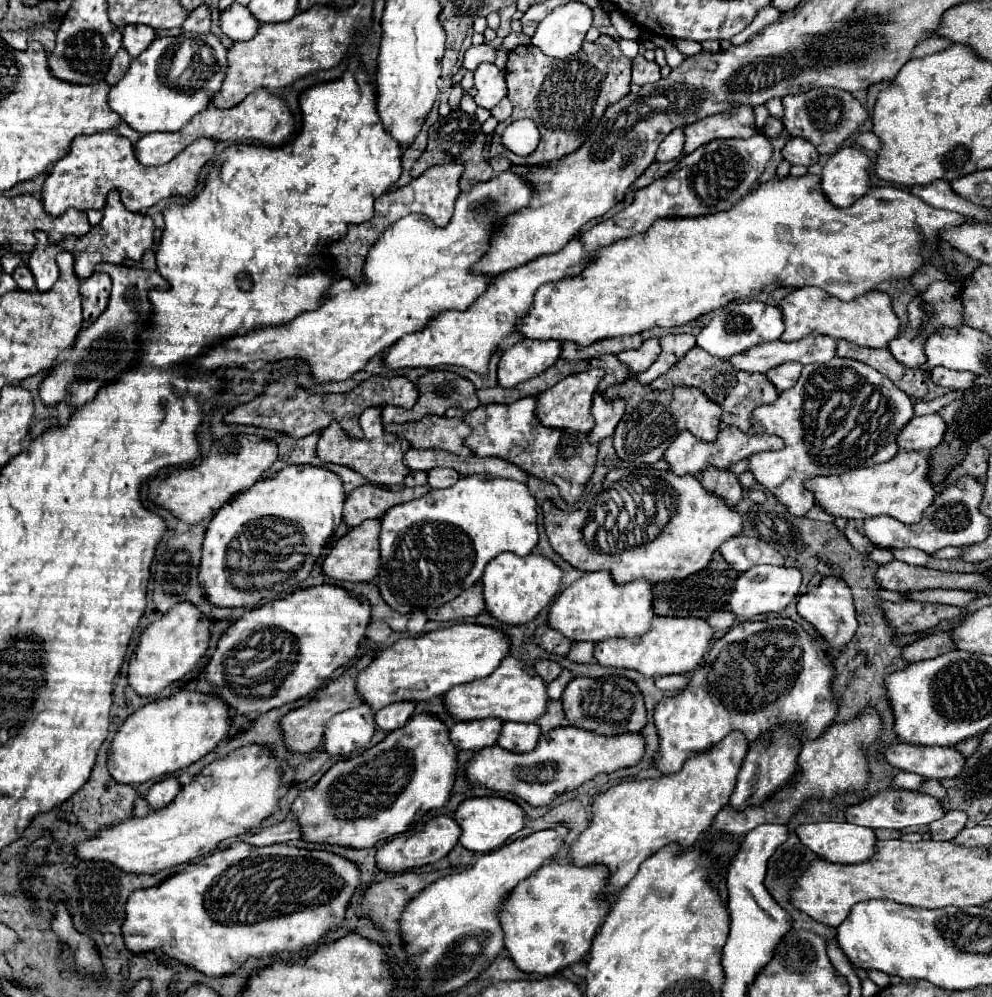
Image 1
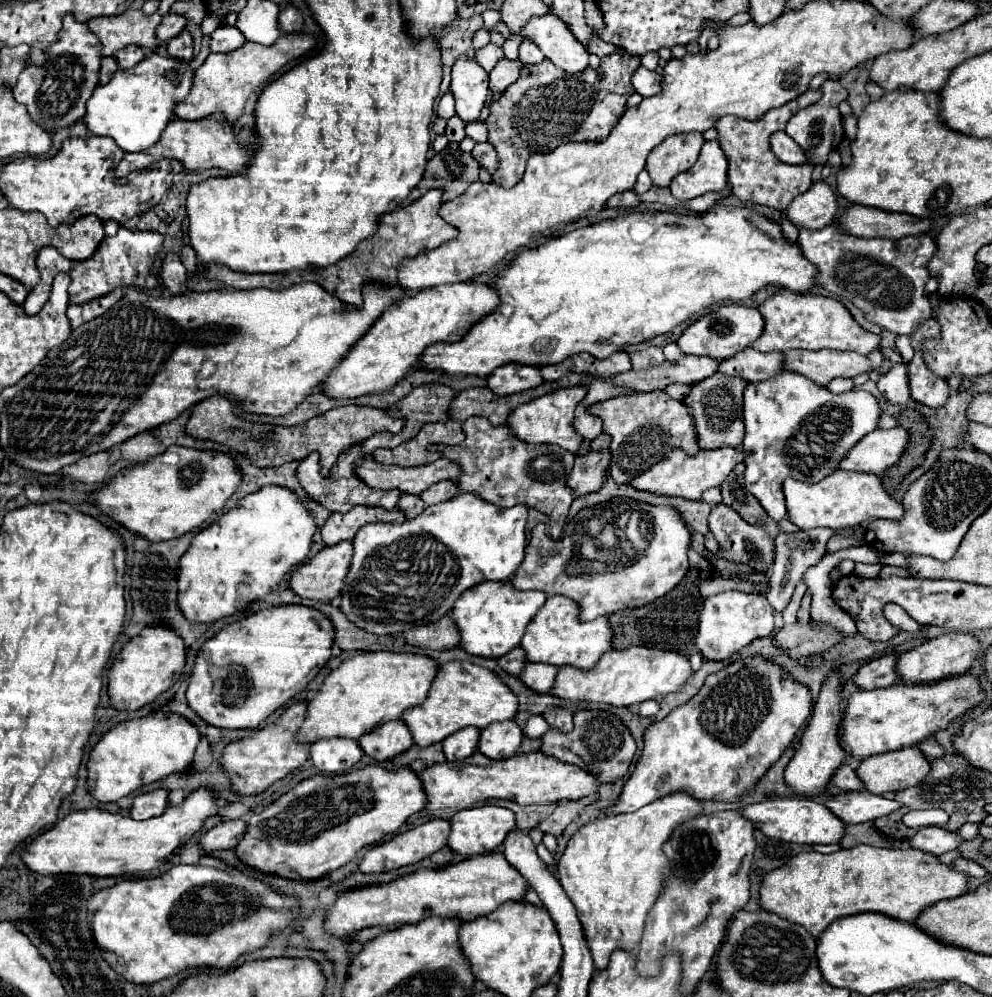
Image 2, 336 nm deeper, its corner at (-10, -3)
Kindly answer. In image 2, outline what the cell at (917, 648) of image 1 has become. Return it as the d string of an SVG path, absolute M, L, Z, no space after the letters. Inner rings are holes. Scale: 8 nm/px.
M881 656L877 660L871 660L869 664L861 666L857 674L851 678L853 684L859 690L875 690L885 686L895 686L899 682L899 676L893 674L897 656Z

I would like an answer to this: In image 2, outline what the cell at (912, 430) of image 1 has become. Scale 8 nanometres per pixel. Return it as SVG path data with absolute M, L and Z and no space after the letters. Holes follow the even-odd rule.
M899 426L891 430L873 430L861 438L853 450L841 460L839 470L853 470L865 474L883 474L891 468L907 446L907 432Z

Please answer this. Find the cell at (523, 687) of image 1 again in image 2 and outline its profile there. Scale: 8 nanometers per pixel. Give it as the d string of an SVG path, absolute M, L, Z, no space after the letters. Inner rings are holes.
M445 662L439 664L437 676L433 678L425 702L405 710L399 720L409 726L413 742L419 748L427 748L435 742L443 742L447 736L465 726L483 730L491 722L511 720L517 712L517 706L517 696L487 668L471 662Z

